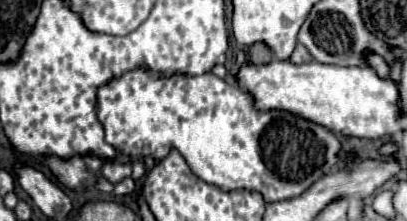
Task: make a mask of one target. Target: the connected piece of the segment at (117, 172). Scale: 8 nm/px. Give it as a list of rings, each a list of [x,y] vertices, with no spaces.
[[[107,161],[102,168],[102,176],[105,177],[112,184],[116,184],[129,177],[132,172],[132,164],[130,162],[118,164]]]

